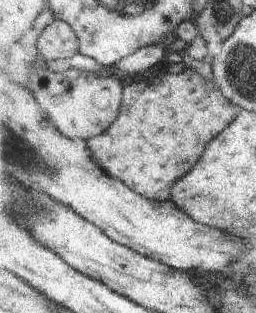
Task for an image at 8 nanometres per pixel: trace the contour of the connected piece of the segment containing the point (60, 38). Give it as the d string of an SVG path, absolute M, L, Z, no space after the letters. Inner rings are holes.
M56 20L43 33L43 37L40 37L38 49L47 61L71 58L80 53L80 40L71 25L65 21Z

